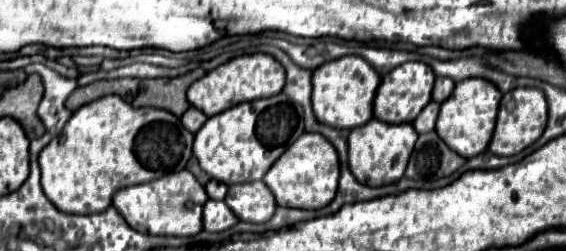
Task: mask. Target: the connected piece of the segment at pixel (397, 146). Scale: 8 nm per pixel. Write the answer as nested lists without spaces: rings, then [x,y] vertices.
[[[372,118],[368,124],[354,128],[348,136],[348,166],[350,172],[360,180],[360,184],[368,186],[384,186],[394,184],[402,178],[412,148],[416,144],[416,130],[412,124],[386,124]]]

